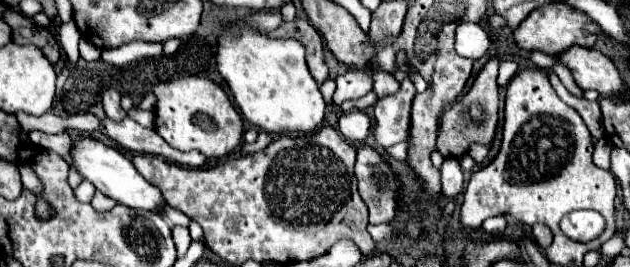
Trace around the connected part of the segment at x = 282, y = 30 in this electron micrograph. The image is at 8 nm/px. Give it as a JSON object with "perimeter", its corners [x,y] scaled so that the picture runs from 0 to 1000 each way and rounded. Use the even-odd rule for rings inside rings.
{"perimeter":[[[468,67],[465,82],[452,82],[440,112],[427,120],[427,135],[478,150],[487,180],[487,240],[490,240],[490,262],[497,270],[497,292],[506,315],[513,315],[519,300],[519,247],[513,225],[513,150],[510,150],[506,120],[487,75]]]}

